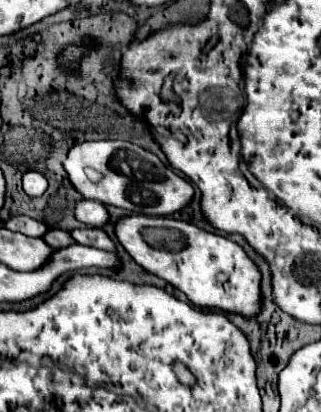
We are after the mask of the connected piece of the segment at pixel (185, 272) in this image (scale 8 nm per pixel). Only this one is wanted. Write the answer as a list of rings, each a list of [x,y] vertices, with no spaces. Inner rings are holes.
[[[144,215],[122,217],[116,225],[116,237],[138,265],[142,265],[146,271],[158,275],[160,279],[164,279],[170,285],[174,285],[176,289],[180,289],[190,299],[192,305],[196,305],[200,309],[218,309],[218,311],[226,311],[226,313],[240,313],[242,317],[256,317],[260,313],[260,309],[262,309],[262,297],[260,297],[262,273],[260,273],[258,265],[246,255],[246,251],[238,243],[230,241],[228,237],[222,237],[212,231],[204,231],[186,221],[172,221],[168,217],[144,217]],[[146,227],[180,229],[188,237],[188,247],[178,253],[154,249],[142,237],[142,229],[146,229]]]

